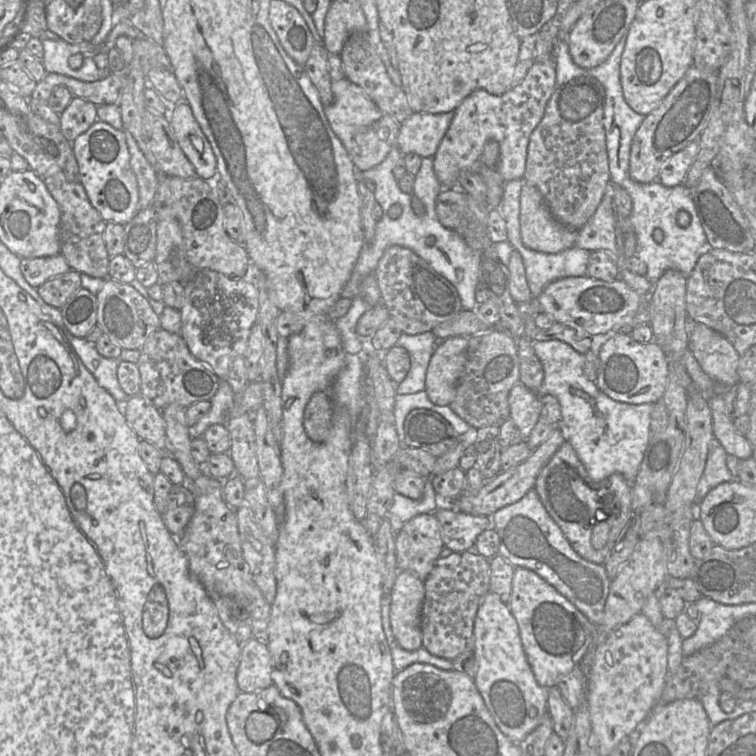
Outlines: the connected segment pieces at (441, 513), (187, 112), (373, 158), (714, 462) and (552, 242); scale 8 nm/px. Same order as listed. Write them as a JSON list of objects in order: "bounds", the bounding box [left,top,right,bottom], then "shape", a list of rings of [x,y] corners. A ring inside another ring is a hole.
[{"bounds":[433,501,494,552],"shape":[[[441,501],[433,512],[440,524],[445,547],[453,552],[474,549],[476,539],[486,529],[494,528],[493,515],[473,515],[455,509],[455,501]]]},{"bounds":[170,104,217,179],"shape":[[[188,104],[176,106],[170,125],[180,148],[194,166],[197,176],[202,179],[214,176],[217,172],[216,157]]]},{"bounds":[324,78,401,171],"shape":[[[347,78],[331,81],[331,91],[332,101],[324,107],[324,113],[354,166],[366,171],[379,165],[396,146],[401,123],[380,110],[361,87]]]},{"bounds":[696,436,735,519],"shape":[[[714,436],[709,443],[705,469],[697,486],[696,519],[699,519],[699,505],[705,496],[719,484],[731,482],[735,479],[727,467],[727,455],[728,453]]]},{"bounds":[520,182,578,253],"shape":[[[524,182],[520,195],[520,232],[527,248],[544,253],[564,251],[575,246],[578,230],[559,222],[550,212],[540,191]]]}]

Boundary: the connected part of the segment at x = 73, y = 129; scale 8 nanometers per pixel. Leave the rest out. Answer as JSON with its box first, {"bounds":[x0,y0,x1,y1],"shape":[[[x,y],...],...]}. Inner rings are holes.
{"bounds":[60,97,97,142],"shape":[[[73,97],[60,114],[60,130],[64,137],[73,142],[97,121],[97,105],[79,97]]]}

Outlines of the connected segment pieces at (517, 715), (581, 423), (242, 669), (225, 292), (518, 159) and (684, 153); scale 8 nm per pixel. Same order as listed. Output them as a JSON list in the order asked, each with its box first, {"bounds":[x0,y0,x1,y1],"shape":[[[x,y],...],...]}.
[{"bounds":[474,591,547,742],"shape":[[[489,591],[482,599],[474,622],[475,685],[497,727],[510,741],[521,742],[547,713],[547,689],[541,687],[524,652],[520,631],[508,604]]]},{"bounds":[532,340,655,485],"shape":[[[534,340],[532,345],[544,369],[542,385],[535,393],[539,397],[552,395],[558,399],[562,418],[555,427],[562,430],[565,441],[572,445],[589,477],[600,482],[613,473],[620,473],[629,485],[633,485],[649,443],[655,403],[633,405],[607,396],[596,382],[586,377],[585,355],[564,341]]]},{"bounds":[236,637,272,693],"shape":[[[251,637],[242,643],[236,673],[239,692],[253,693],[270,687],[272,671],[271,654],[264,641]]]},{"bounds":[180,269,259,393],"shape":[[[211,269],[194,270],[194,278],[190,282],[186,282],[186,285],[188,285],[187,297],[185,298],[185,305],[180,310],[182,320],[181,336],[187,343],[190,352],[195,358],[205,363],[218,376],[221,381],[226,381],[231,386],[234,393],[242,392],[250,383],[247,377],[246,350],[248,347],[249,336],[253,325],[256,323],[259,310],[259,292],[257,287],[252,282],[252,276],[255,276],[256,274],[257,272],[252,272],[250,277],[234,279]]]},{"bounds":[433,60,555,187],"shape":[[[534,60],[524,79],[504,94],[493,95],[478,89],[467,96],[455,109],[450,126],[433,156],[434,173],[442,187],[457,186],[457,178],[462,170],[478,172],[480,156],[489,140],[499,143],[496,169],[502,179],[505,182],[523,179],[530,136],[542,120],[555,88],[555,60]]]},{"bounds":[659,139,699,187],"shape":[[[699,139],[690,142],[684,149],[668,159],[659,175],[659,181],[668,187],[683,184],[688,170],[699,152]]]}]

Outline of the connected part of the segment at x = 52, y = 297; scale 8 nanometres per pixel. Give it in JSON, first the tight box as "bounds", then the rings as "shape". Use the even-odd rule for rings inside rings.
{"bounds":[37,269,82,309],"shape":[[[70,269],[64,274],[48,279],[37,290],[48,305],[60,309],[80,288],[82,288],[80,273]]]}

